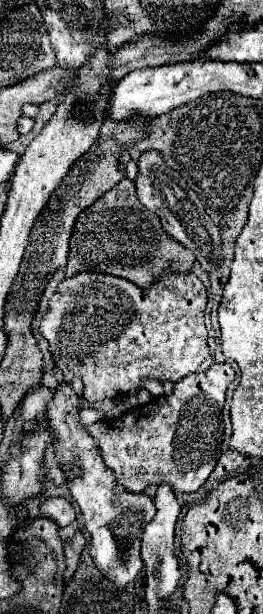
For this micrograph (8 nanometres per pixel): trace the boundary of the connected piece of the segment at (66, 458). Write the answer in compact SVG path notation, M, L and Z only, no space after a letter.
M60 384L54 390L54 396L50 400L50 408L46 416L50 416L56 442L54 446L46 452L46 464L56 462L60 470L64 472L70 466L78 466L80 474L68 480L68 488L72 498L78 502L82 516L84 516L84 526L92 534L90 540L90 556L96 564L96 568L112 580L118 588L126 586L132 582L138 572L142 570L142 558L140 558L140 540L144 532L144 524L148 524L154 518L154 502L146 494L134 494L124 490L112 474L110 468L106 468L96 442L84 428L84 424L78 418L78 412L84 408L82 396L74 392L72 384Z

